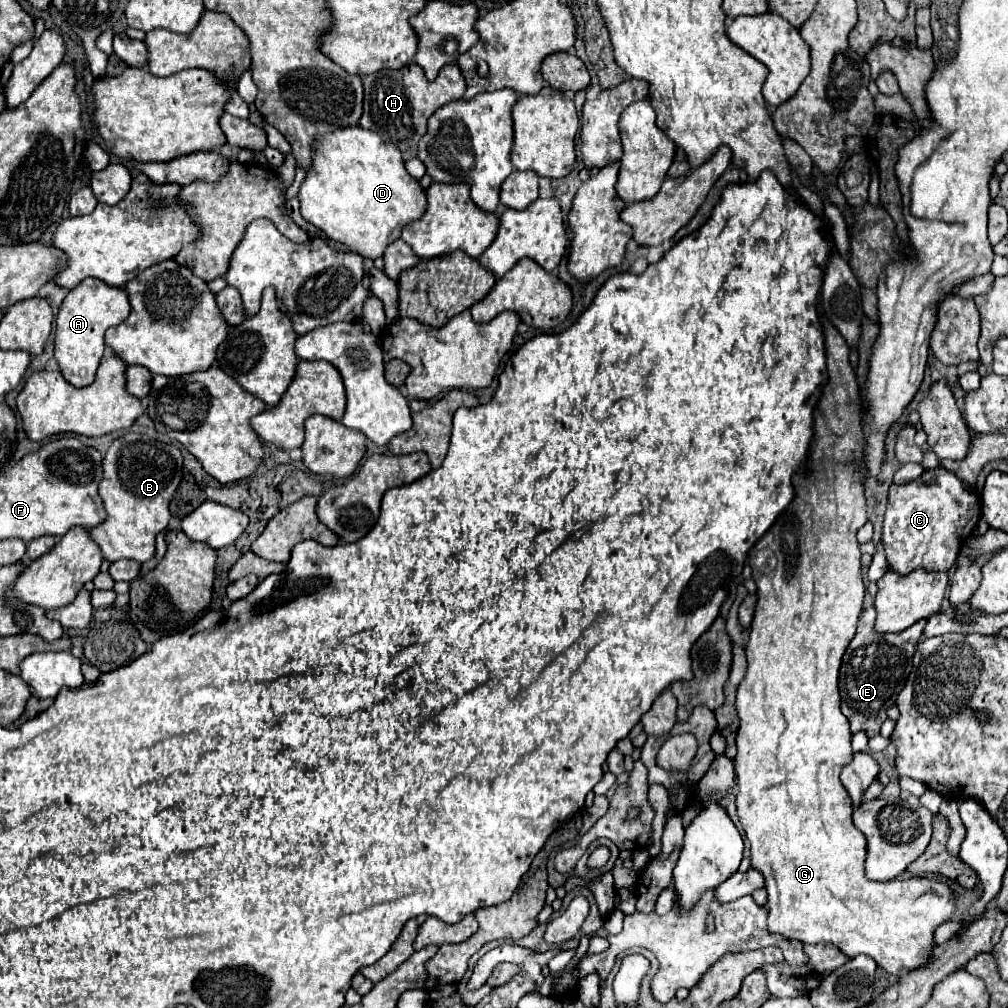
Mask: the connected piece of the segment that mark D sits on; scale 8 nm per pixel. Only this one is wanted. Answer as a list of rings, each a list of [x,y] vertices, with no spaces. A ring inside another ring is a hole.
[[[360,125],[346,127],[342,131],[336,129],[334,133],[324,133],[314,139],[312,165],[306,171],[306,177],[300,185],[298,199],[300,199],[300,213],[306,221],[322,229],[334,241],[340,241],[352,249],[356,247],[360,255],[370,259],[382,257],[384,249],[400,237],[398,225],[402,231],[404,225],[416,221],[426,211],[424,189],[418,185],[414,177],[408,175],[398,147],[384,143],[376,133],[370,133]]]

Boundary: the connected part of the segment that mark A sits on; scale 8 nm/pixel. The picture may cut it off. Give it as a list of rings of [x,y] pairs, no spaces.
[[[86,279],[82,285],[68,291],[60,313],[56,317],[56,337],[54,337],[54,357],[60,365],[60,373],[74,387],[88,387],[94,381],[96,369],[104,355],[104,333],[108,327],[118,325],[128,317],[130,305],[126,291],[120,287],[110,287],[98,279]]]

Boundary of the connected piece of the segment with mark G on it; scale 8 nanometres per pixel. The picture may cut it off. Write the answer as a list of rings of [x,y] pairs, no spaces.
[[[820,315],[822,327],[824,327],[824,339],[826,339],[826,359],[828,359],[828,381],[822,387],[820,399],[814,407],[814,435],[810,441],[808,457],[806,457],[806,473],[796,473],[792,477],[794,485],[794,499],[792,503],[778,515],[776,523],[764,533],[764,537],[750,549],[750,565],[752,565],[752,579],[756,581],[758,587],[758,603],[754,611],[754,619],[750,625],[750,637],[746,645],[746,661],[748,669],[744,679],[738,685],[738,695],[736,695],[736,711],[740,717],[740,729],[736,735],[736,745],[738,745],[738,755],[734,757],[734,767],[736,767],[736,783],[738,783],[738,793],[736,793],[736,807],[738,807],[738,817],[740,823],[746,831],[746,837],[750,841],[750,853],[752,853],[752,867],[762,871],[766,879],[766,891],[768,891],[768,931],[770,933],[780,933],[786,939],[796,939],[800,943],[832,943],[836,945],[842,953],[848,957],[856,957],[860,953],[872,957],[878,967],[884,971],[898,975],[902,969],[910,971],[920,965],[924,965],[934,949],[934,931],[940,923],[948,921],[954,913],[954,899],[952,899],[952,889],[940,881],[934,879],[892,879],[892,881],[870,881],[864,873],[864,861],[866,861],[866,839],[864,835],[854,827],[852,823],[852,801],[846,797],[846,789],[842,789],[840,783],[840,771],[842,767],[852,759],[852,747],[850,747],[850,725],[848,719],[840,711],[840,693],[838,693],[838,669],[842,655],[852,641],[856,633],[856,621],[862,611],[864,603],[864,579],[862,579],[862,565],[860,565],[860,549],[856,541],[856,531],[866,523],[866,499],[864,499],[864,485],[858,475],[854,475],[854,459],[860,457],[862,449],[862,431],[860,431],[860,401],[858,401],[858,381],[856,373],[848,361],[848,345],[846,339],[826,321],[824,315]]]

